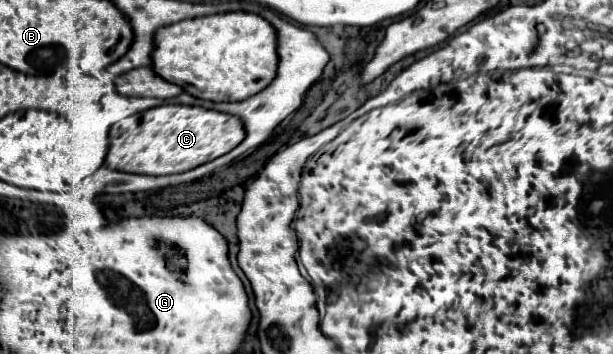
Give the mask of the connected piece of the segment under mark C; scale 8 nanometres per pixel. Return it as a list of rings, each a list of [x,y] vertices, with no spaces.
[[[163,104],[129,116],[111,128],[111,148],[105,158],[105,166],[151,176],[187,172],[233,150],[241,144],[245,135],[243,122],[237,116],[201,106]]]

